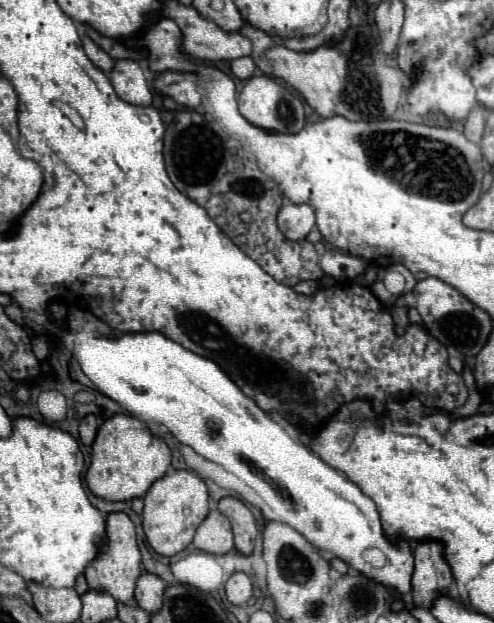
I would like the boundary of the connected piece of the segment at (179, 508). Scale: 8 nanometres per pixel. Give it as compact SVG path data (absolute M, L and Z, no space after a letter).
M169 471L165 477L155 481L147 495L143 497L143 529L149 539L149 545L155 553L171 557L181 553L197 531L197 525L209 515L209 495L207 485L193 471Z

